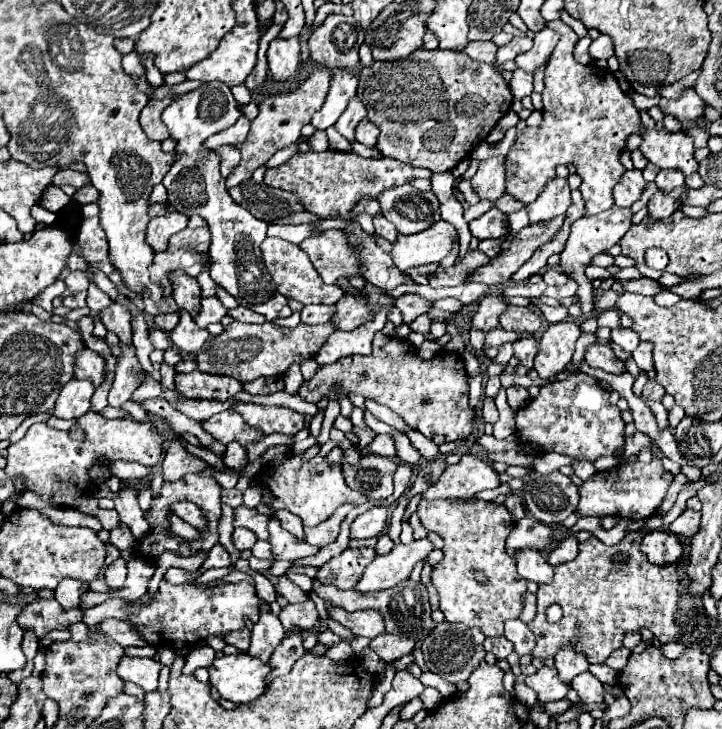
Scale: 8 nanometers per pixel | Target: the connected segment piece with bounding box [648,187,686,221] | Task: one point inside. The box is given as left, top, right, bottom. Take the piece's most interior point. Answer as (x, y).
(661, 205)

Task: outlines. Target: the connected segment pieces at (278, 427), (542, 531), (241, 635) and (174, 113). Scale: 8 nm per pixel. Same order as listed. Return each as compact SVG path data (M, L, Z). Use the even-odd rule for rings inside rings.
M234 401L232 405L234 411L238 411L244 421L262 431L264 435L270 433L284 433L284 435L294 435L298 431L304 429L304 415L298 411L292 411L288 407L264 407L264 405L256 405L256 403L242 403L242 401Z
M526 515L522 517L516 527L512 529L512 535L508 535L508 547L510 549L536 549L546 551L550 549L554 541L554 531L550 525L540 523L538 519Z
M240 629L240 631L230 631L226 633L226 643L238 647L242 653L246 653L248 649L248 643L250 643L250 633L246 629Z
M224 83L202 85L166 107L162 121L168 127L170 137L176 141L176 161L166 173L162 185L168 191L168 205L188 217L200 215L208 221L212 233L212 243L208 249L212 257L210 277L216 285L226 289L240 305L262 313L268 321L274 321L278 317L290 317L292 311L288 307L288 299L276 291L276 285L272 283L262 259L260 243L266 239L268 223L256 219L250 211L234 203L224 185L224 177L220 175L220 155L204 147L204 141L210 135L232 127L242 115L244 113L234 101L230 87Z

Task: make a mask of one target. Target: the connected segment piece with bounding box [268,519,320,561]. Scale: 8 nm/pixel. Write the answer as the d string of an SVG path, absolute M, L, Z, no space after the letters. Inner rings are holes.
M270 519L268 531L270 531L270 545L272 545L274 559L294 561L294 559L300 559L300 557L316 555L320 551L320 547L314 547L314 545L294 537L286 529L282 529L282 525L276 519Z

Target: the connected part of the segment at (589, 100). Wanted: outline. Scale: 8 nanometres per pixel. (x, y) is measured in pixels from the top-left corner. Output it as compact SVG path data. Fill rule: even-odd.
M550 21L548 27L560 33L560 41L544 69L544 121L538 131L518 133L518 143L506 157L510 161L506 193L522 203L532 203L556 177L556 167L572 163L582 177L580 193L586 201L584 215L588 217L614 205L612 189L624 173L620 153L626 139L640 129L640 113L620 89L612 71L596 65L580 65L574 59L578 35L564 21Z

